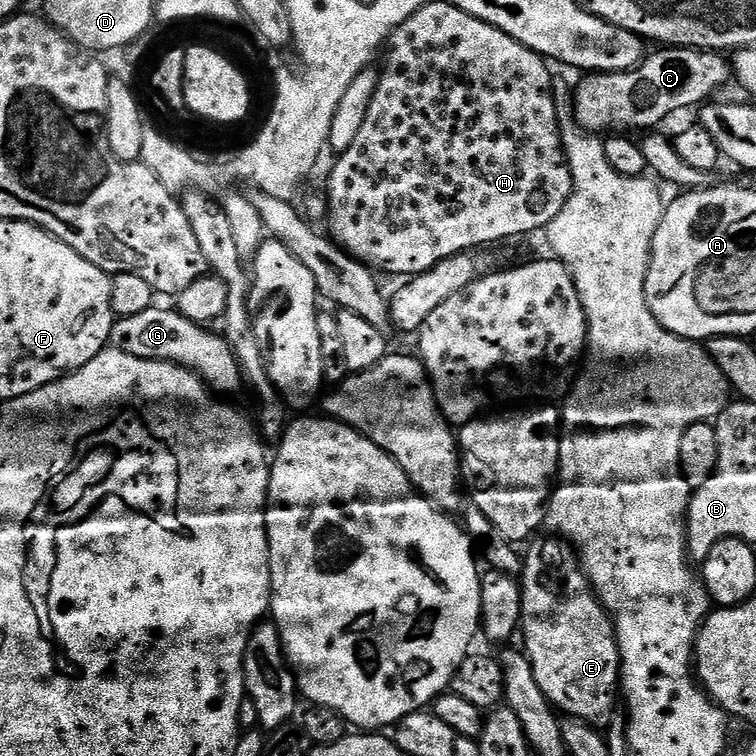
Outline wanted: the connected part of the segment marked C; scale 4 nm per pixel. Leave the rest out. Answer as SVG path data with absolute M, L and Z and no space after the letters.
M664 46L653 54L645 55L643 61L636 65L635 68L631 68L628 72L593 72L583 77L584 81L579 85L578 83L574 88L574 99L572 101L572 109L576 111L575 120L581 124L582 127L588 132L594 132L597 134L607 133L609 130L632 130L628 128L648 128L644 130L656 130L660 123L663 122L667 116L672 116L675 112L680 112L683 108L693 108L693 110L699 109L705 102L711 101L712 96L724 83L729 79L730 81L734 76L734 69L730 63L727 55L721 54L716 50L705 50L703 48L677 48L675 46Z

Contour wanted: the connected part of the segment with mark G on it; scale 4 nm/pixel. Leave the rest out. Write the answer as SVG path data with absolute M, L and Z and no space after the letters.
M153 306L142 310L142 314L119 317L112 326L111 347L134 358L167 360L170 364L180 364L196 373L213 393L221 397L234 395L240 387L243 389L246 381L240 363L223 335L211 327L190 322L190 318L168 308Z

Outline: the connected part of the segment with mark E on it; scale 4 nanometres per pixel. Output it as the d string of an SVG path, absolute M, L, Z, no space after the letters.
M559 538L540 539L533 539L522 556L522 651L534 670L534 682L557 713L593 726L607 725L617 711L616 696L618 700L622 688L616 628L584 575L572 545Z

